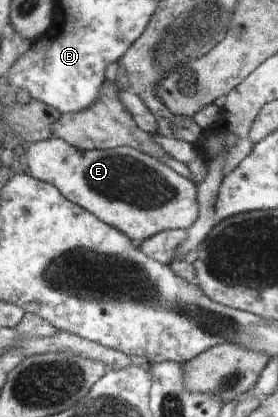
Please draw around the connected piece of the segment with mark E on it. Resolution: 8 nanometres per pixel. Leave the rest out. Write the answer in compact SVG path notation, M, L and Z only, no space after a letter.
M48 136L25 147L23 162L32 177L51 183L66 199L119 229L134 243L164 230L188 229L198 217L195 183L130 146L82 151L63 139Z

